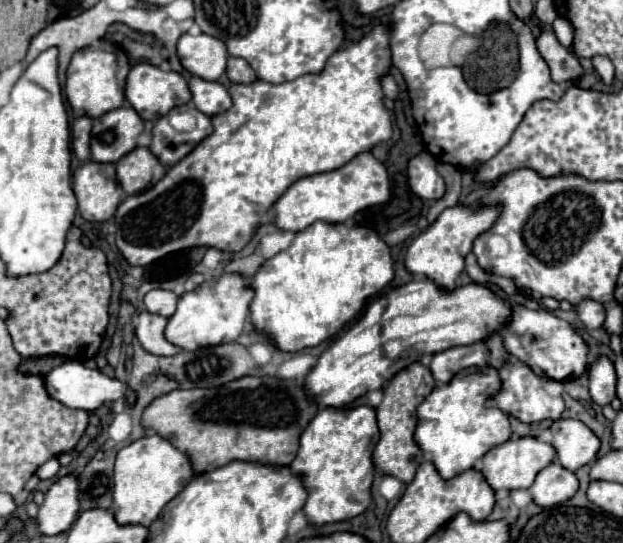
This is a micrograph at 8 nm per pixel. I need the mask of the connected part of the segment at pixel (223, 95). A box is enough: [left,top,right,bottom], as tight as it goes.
[189,76,231,116]

